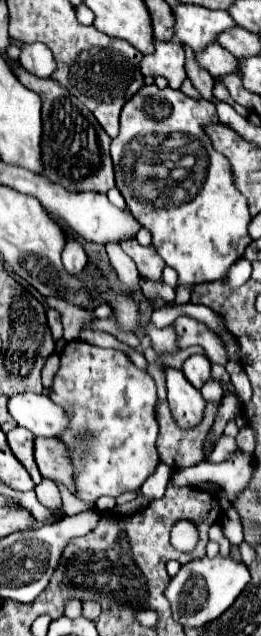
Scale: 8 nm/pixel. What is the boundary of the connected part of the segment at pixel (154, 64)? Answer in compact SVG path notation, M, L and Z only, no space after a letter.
M155 42L155 52L143 56L141 60L141 72L143 76L165 76L169 80L169 86L173 90L179 90L183 80L187 78L183 46L177 42Z

